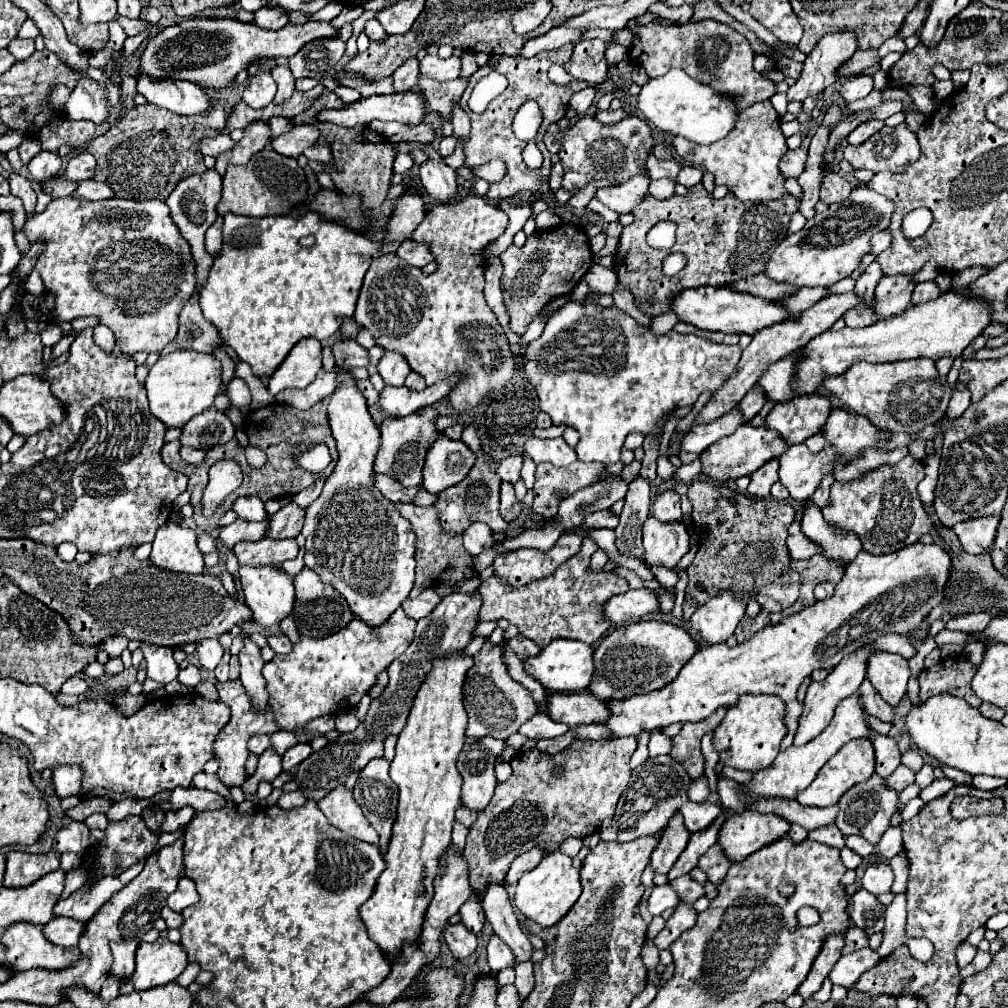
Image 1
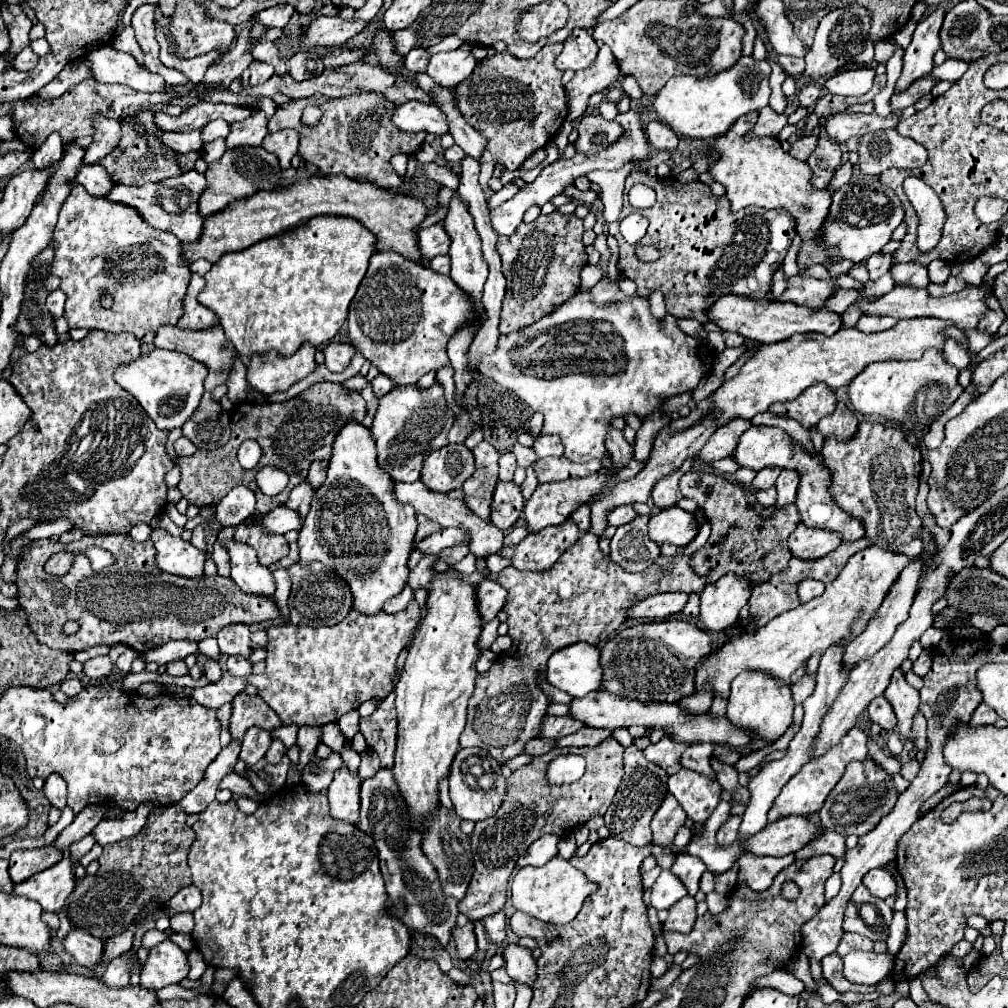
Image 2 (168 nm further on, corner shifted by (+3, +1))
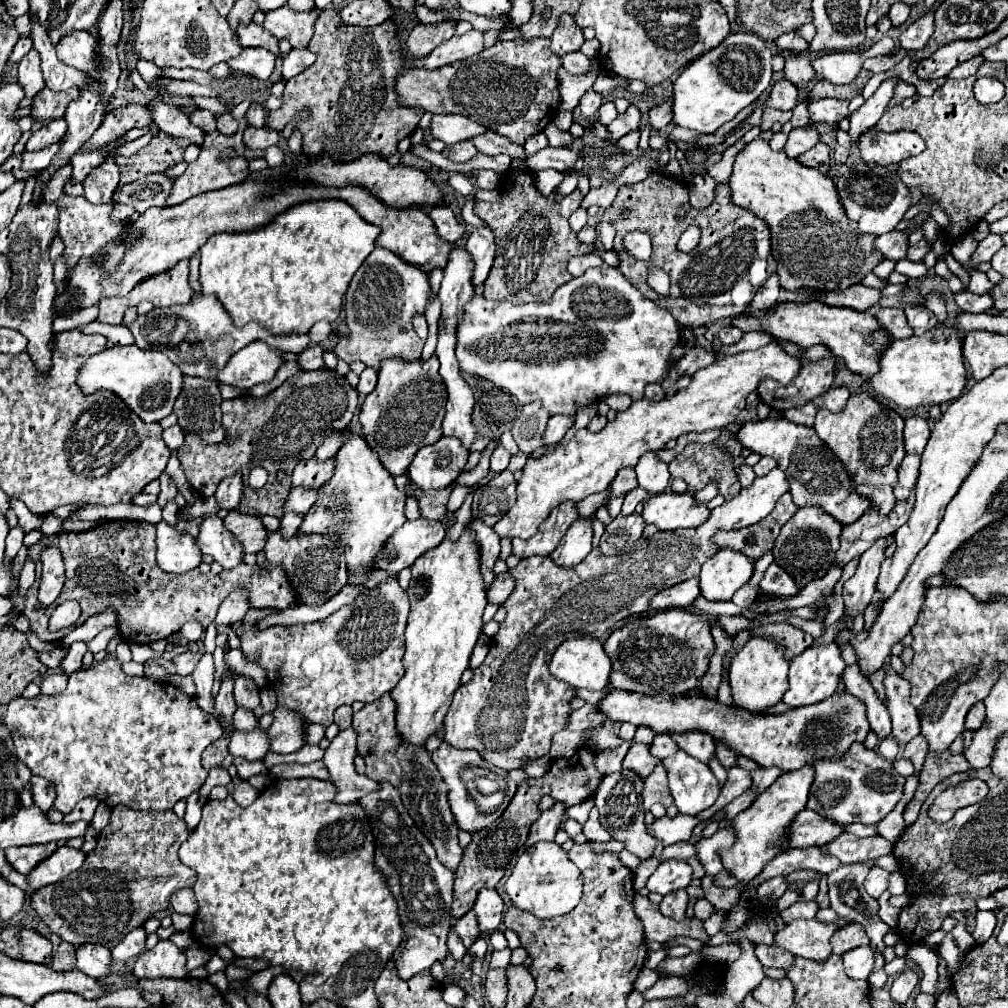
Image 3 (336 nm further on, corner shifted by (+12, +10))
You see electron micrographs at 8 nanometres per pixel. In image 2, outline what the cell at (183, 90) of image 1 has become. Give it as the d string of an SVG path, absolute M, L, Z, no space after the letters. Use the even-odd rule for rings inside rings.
M96 47L88 53L92 63L94 79L100 83L124 83L134 91L148 93L168 93L164 79L144 65L140 65L132 55L118 53L112 47Z

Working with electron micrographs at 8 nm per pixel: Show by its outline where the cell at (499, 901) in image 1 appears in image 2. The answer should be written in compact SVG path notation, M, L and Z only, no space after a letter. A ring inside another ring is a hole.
M508 943L504 947L504 969L516 983L532 985L536 979L536 961L528 947L520 943Z

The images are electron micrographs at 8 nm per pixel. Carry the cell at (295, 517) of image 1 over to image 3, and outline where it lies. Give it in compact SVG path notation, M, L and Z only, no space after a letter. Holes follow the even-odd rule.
M315 458L303 460L297 464L293 472L293 486L305 486L305 488L317 488L325 484L335 470L335 458L319 462Z

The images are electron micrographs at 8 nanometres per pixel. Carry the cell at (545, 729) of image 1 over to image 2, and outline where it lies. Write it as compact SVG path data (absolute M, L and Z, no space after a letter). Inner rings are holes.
M546 715L542 725L540 725L540 737L560 739L564 735L570 735L570 733L578 731L580 727L584 727L584 723L576 721L572 717L552 717L552 715Z

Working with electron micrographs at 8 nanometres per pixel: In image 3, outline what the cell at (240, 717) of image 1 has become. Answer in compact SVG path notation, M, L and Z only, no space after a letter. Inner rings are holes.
M237 676L235 692L233 692L237 706L249 708L249 710L259 706L259 694L255 694L255 692L259 692L259 686L249 676Z

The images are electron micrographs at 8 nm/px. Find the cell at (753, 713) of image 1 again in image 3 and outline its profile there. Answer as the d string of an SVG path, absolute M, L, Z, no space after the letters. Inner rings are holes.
M751 636L745 642L745 646L733 656L729 666L729 684L735 706L743 706L753 712L763 712L765 708L777 704L789 688L787 672L789 672L789 660L785 658L783 644Z

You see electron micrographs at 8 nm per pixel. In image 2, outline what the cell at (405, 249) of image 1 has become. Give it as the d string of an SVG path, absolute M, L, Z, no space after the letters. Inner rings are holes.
M436 223L428 229L422 229L418 233L418 249L420 249L420 255L424 261L434 259L436 255L446 255L448 247L450 247L450 237L446 235L446 231L442 229L440 223Z

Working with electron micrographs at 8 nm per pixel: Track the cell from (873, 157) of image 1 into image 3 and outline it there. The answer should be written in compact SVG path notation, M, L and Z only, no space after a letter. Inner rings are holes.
M871 128L859 140L859 152L865 162L877 162L881 166L899 164L905 158L917 156L925 150L925 142L917 132L885 134Z

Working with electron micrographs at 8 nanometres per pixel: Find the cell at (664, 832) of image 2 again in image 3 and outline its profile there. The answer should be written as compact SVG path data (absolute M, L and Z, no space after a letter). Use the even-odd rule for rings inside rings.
M659 762L655 766L651 776L645 778L645 786L643 786L643 806L645 806L645 810L649 810L655 802L659 802L663 806L673 804L671 794L669 794L669 786L667 786L667 770L665 770L663 762Z

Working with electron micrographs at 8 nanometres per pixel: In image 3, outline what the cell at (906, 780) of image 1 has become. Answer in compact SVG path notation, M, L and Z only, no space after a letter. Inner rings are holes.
M919 734L919 736L915 736L915 738L905 746L903 756L915 764L915 772L921 772L927 752L929 752L929 748L927 748L927 740L923 740L923 736Z

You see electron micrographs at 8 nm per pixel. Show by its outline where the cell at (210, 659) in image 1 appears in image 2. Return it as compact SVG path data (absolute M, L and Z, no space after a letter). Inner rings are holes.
M206 657L202 669L204 669L204 675L206 675L212 683L222 677L222 669L220 669L220 665L218 665L218 661L216 661L214 657Z

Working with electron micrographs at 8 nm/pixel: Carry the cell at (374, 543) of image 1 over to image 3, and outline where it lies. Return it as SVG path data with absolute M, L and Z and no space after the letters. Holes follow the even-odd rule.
M345 434L345 438L347 438L345 444L337 452L337 466L335 466L333 478L321 486L321 492L319 492L315 506L305 514L305 520L299 526L297 534L315 534L317 532L317 534L331 534L335 538L341 538L345 544L349 574L371 574L373 572L373 568L371 568L373 558L383 548L385 540L399 528L399 524L403 524L407 520L403 514L405 494L401 494L395 488L393 476L383 468L383 464L375 456L375 452L367 446L367 442L361 436Z

